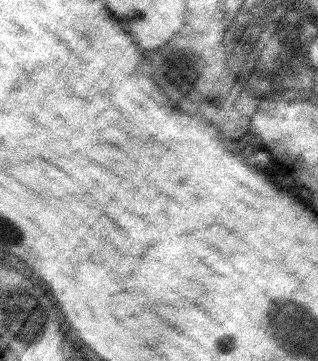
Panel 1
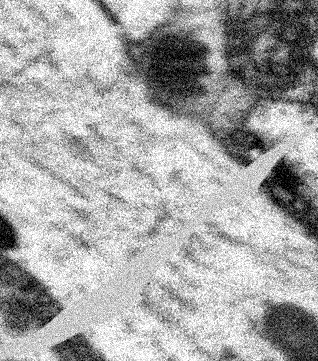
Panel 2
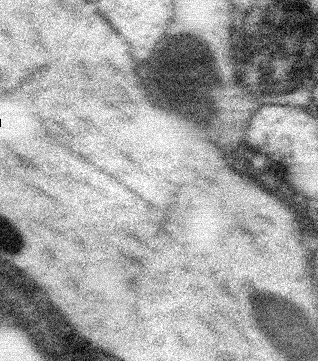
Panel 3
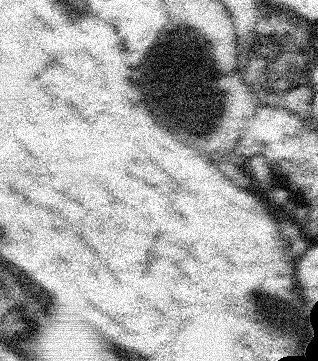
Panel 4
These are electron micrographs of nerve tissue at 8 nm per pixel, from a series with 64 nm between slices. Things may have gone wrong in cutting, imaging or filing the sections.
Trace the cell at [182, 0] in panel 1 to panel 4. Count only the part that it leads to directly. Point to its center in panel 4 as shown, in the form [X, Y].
[138, 13]

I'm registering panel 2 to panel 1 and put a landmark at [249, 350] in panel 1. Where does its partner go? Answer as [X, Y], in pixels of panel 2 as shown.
[250, 359]

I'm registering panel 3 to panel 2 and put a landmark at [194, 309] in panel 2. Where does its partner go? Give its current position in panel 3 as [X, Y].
[182, 293]

